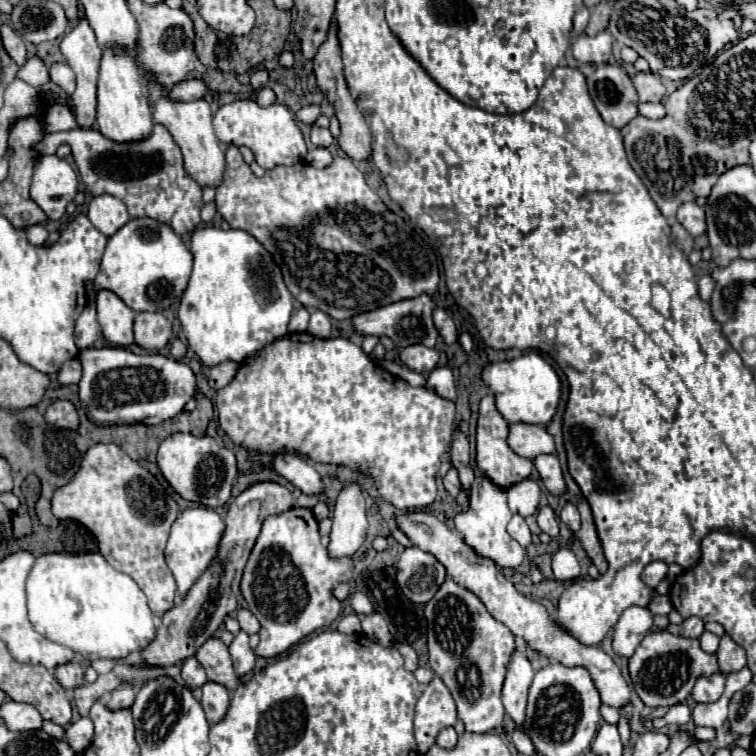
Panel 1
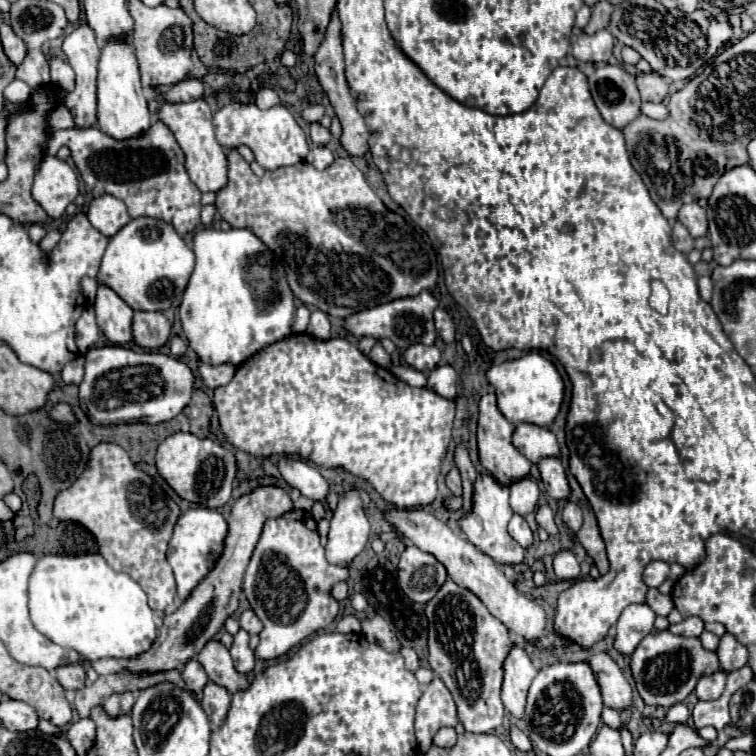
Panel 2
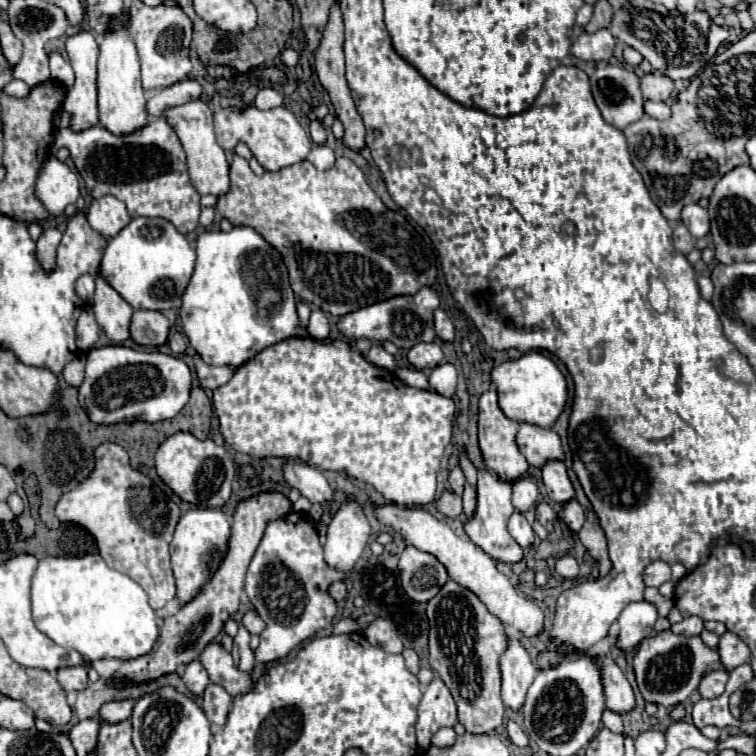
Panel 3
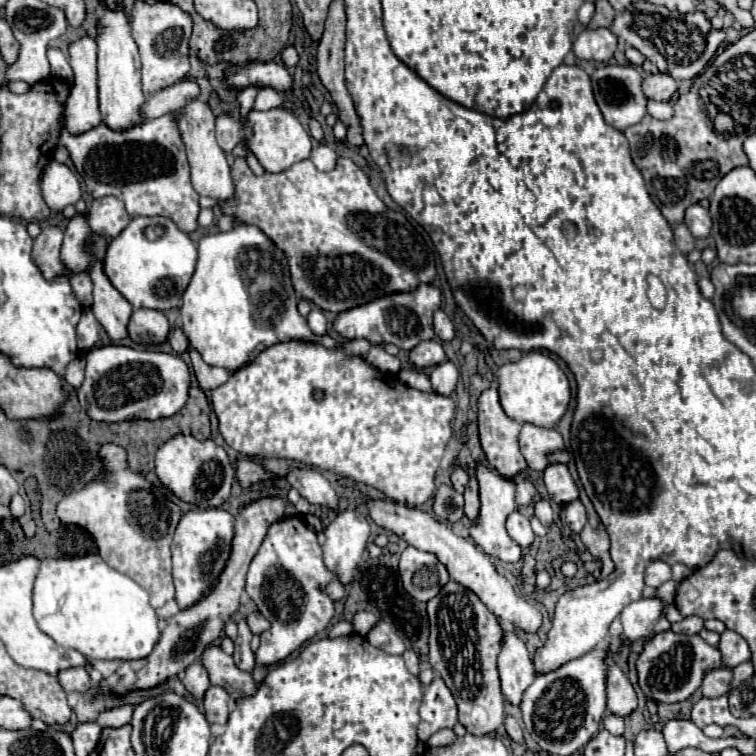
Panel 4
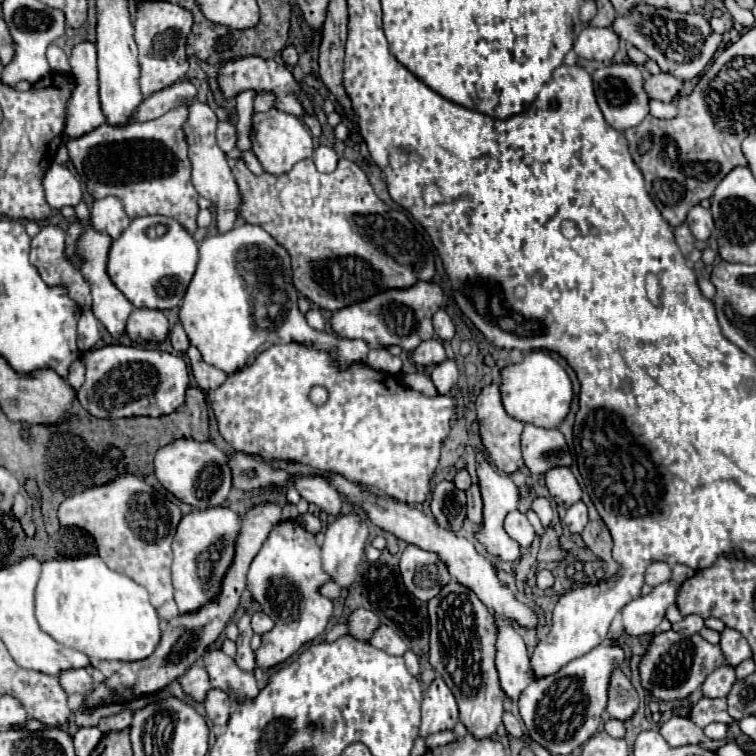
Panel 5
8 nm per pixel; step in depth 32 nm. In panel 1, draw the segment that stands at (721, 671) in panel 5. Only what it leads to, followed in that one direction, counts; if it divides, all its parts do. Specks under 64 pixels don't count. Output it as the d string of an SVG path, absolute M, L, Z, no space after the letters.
M720 672L712 674L708 678L698 678L696 686L692 690L692 700L698 704L716 702L724 692L724 682L726 682L726 676Z

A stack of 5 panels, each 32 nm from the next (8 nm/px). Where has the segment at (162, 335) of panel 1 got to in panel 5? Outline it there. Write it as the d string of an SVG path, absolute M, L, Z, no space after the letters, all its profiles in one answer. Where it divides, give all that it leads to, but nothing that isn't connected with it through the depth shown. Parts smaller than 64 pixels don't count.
M138 308L132 310L126 334L130 340L142 344L142 342L164 342L168 336L168 320L160 310L152 308Z

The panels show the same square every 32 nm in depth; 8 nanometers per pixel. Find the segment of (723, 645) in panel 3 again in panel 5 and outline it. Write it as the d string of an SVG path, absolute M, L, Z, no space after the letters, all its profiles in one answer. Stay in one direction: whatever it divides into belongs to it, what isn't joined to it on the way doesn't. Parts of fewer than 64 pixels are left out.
M726 628L726 630L722 632L720 648L722 648L722 652L724 652L726 664L730 664L730 666L738 666L740 662L744 662L746 658L752 656L752 650L750 650L746 638L744 638L740 632L732 630L732 628Z

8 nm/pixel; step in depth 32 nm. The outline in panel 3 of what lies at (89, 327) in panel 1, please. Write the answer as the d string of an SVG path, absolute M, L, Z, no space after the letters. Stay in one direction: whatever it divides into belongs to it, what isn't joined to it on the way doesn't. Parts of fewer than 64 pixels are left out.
M86 308L84 314L80 314L78 324L76 324L76 344L80 352L88 352L94 346L94 342L98 340L98 332L100 328L96 324L92 308Z

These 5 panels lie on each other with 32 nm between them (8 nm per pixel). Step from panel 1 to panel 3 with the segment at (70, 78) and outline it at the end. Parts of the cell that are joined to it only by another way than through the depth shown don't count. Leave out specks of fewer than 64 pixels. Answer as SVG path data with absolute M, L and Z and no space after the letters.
M56 52L50 54L50 72L52 72L52 78L58 80L66 90L72 88L72 82L74 82L74 70L72 66Z

